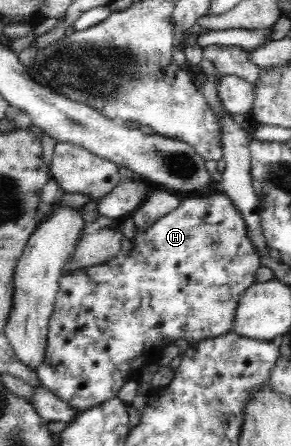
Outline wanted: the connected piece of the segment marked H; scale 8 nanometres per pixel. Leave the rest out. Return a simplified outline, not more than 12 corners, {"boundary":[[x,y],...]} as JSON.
{"boundary":[[216,188],[60,278],[38,384],[114,400],[261,266]]}

